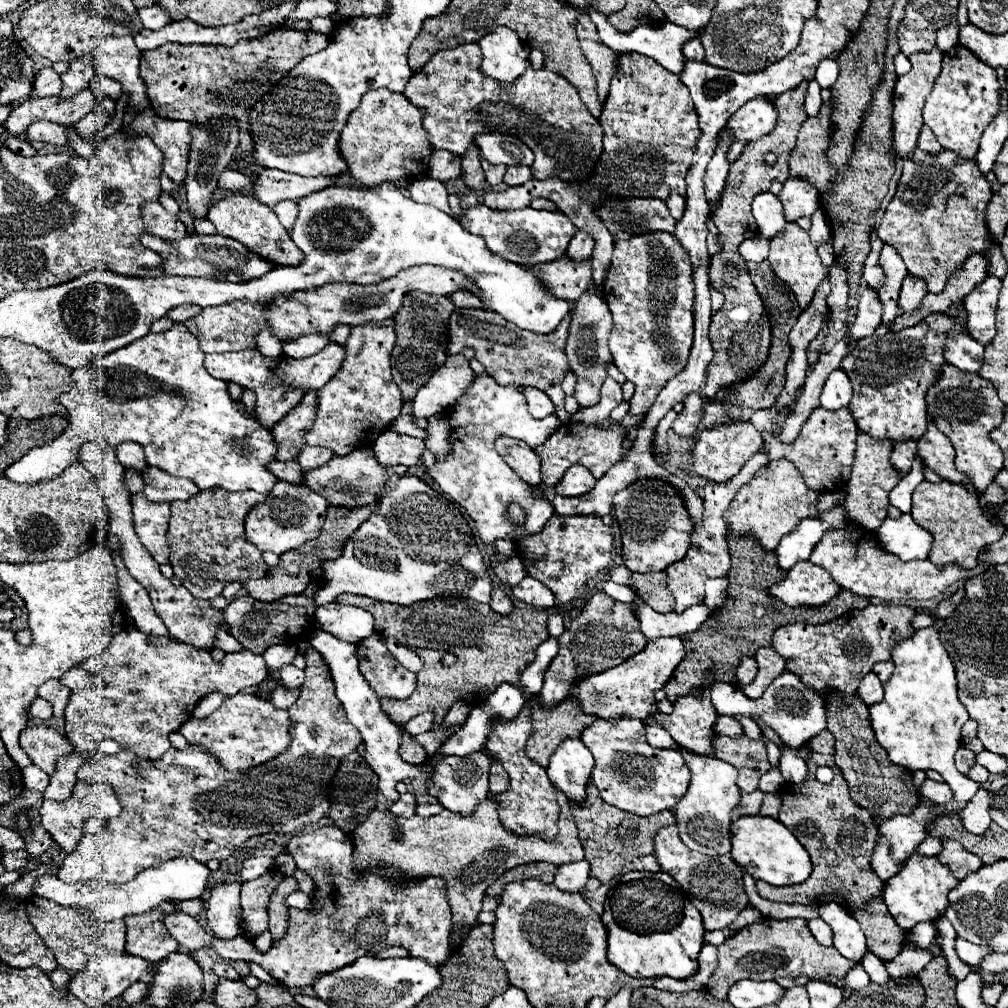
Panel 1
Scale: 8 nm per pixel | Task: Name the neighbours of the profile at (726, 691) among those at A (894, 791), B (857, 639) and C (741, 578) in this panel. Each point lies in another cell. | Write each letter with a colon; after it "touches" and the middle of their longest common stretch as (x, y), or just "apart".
A: touches (826, 714)
B: touches (805, 684)
C: touches (725, 682)

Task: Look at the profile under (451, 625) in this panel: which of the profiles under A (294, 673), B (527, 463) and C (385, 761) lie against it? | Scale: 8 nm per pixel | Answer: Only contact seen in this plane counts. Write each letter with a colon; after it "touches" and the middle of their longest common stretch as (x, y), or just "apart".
A: apart
B: apart
C: touches (387, 715)

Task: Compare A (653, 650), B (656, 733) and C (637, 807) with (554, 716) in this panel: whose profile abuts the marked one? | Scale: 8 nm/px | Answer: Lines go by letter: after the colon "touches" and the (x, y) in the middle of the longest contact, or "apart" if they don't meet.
A: touches (581, 706)
B: apart
C: touches (587, 726)

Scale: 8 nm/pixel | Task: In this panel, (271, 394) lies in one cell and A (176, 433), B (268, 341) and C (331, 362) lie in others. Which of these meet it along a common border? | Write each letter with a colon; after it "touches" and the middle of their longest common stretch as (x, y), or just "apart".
A: touches (209, 373)
B: touches (265, 355)
C: touches (280, 382)

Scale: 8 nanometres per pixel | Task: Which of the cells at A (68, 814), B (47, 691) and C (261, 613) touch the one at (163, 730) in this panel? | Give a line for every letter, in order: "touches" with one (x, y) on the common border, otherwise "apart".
A: touches (64, 799)
B: touches (67, 704)
C: touches (252, 651)

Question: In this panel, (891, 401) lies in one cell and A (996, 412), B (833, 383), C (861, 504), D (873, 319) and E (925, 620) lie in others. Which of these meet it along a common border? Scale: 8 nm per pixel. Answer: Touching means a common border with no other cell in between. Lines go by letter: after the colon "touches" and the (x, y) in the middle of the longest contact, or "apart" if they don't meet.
A: touches (927, 390)
B: touches (850, 382)
C: touches (877, 439)
D: touches (865, 337)
E: apart

